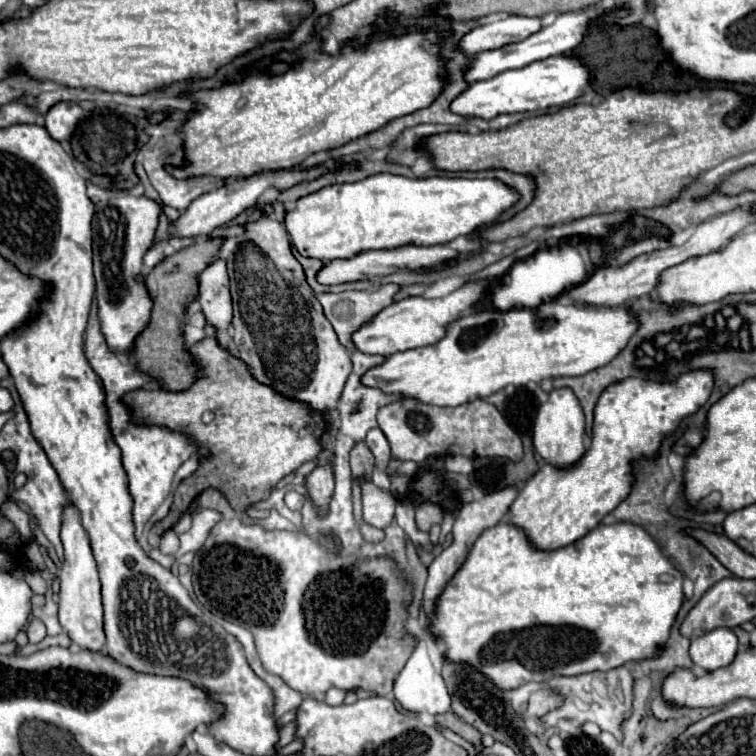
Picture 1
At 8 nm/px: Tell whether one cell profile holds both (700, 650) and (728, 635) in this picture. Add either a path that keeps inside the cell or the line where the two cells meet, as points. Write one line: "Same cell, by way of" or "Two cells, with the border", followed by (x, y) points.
Same cell, by way of (706, 642)

